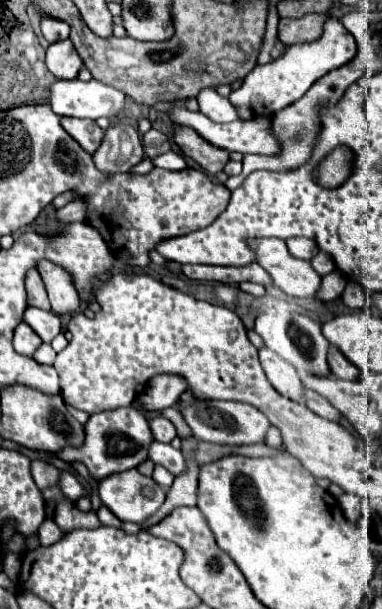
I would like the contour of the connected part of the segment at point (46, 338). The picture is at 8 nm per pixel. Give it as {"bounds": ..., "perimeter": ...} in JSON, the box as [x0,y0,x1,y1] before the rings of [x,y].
{"bounds":[23,308,61,344],"perimeter":[[[27,308],[25,314],[23,314],[23,322],[29,324],[37,334],[39,338],[45,342],[45,344],[51,344],[51,340],[61,332],[61,324],[59,324],[59,316],[53,314],[53,312],[45,312],[45,310],[39,310],[39,308]]]}

